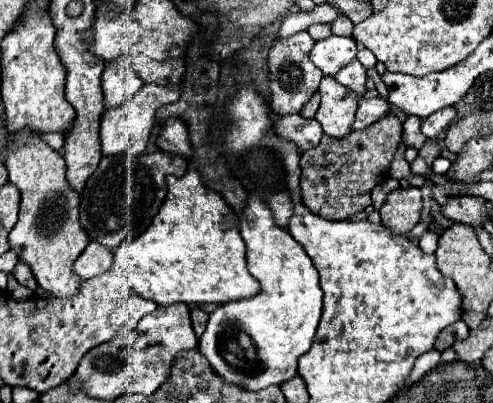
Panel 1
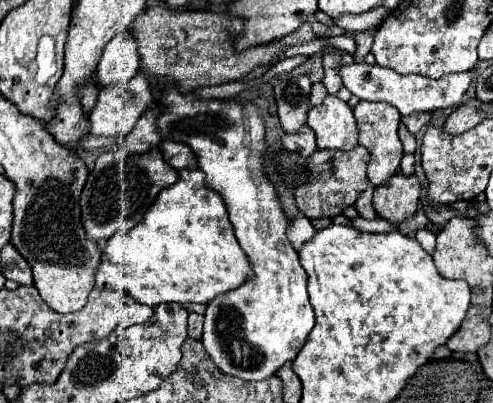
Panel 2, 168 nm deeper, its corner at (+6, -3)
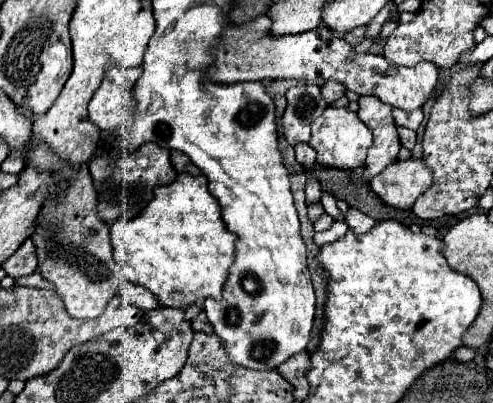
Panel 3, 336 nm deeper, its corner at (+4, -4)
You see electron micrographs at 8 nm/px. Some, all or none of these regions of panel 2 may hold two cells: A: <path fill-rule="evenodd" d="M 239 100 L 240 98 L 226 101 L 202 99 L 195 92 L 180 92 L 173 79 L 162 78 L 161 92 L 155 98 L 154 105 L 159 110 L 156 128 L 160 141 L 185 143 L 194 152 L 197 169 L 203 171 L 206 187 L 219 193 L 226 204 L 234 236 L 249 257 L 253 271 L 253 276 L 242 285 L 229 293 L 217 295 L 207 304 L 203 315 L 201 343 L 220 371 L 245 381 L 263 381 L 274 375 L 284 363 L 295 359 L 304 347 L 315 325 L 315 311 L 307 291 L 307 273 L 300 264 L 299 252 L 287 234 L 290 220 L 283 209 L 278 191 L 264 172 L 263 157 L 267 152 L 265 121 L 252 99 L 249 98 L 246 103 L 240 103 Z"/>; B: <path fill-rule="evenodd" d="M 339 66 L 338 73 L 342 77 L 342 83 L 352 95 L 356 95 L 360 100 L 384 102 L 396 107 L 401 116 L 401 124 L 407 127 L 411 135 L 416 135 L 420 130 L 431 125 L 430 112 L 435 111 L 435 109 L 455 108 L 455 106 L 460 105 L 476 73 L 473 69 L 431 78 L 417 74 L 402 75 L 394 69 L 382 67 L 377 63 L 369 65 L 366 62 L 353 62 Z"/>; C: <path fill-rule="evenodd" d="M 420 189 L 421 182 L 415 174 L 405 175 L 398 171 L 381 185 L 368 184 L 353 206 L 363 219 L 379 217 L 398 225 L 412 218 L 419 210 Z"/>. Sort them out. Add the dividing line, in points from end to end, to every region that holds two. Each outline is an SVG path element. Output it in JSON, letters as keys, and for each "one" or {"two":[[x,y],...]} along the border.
{"A":"one","B":{"two":[[429,112],[415,111],[401,116]]},"C":{"two":[[375,186],[372,194],[372,206],[378,216]]}}

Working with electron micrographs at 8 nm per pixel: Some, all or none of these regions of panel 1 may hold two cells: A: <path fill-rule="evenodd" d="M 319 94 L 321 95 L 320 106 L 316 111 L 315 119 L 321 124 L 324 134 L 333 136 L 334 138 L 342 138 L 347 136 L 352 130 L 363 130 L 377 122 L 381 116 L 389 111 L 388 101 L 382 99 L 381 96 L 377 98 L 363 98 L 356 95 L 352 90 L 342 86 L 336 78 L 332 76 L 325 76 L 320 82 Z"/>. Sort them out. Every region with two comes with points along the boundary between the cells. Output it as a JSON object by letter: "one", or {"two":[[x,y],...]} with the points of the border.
{"A":{"two":[[359,97],[351,124],[352,129]]}}

